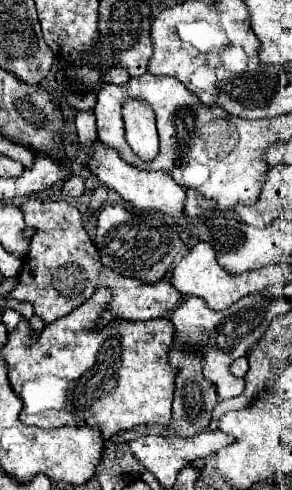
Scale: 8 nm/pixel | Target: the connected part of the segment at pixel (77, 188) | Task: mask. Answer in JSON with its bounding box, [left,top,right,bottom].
[64,176,86,198]

